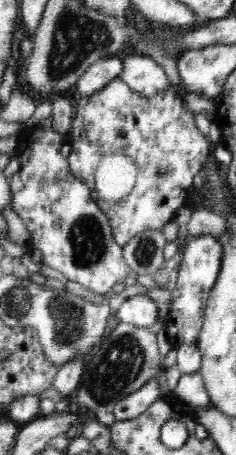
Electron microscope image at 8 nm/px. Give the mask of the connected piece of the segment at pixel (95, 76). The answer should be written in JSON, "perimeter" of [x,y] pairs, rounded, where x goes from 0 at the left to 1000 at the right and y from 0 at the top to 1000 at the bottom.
{"perimeter":[[[508,121],[419,130],[331,174],[326,202],[347,213],[419,202],[487,171],[508,171],[513,163],[521,163],[521,130]]]}

